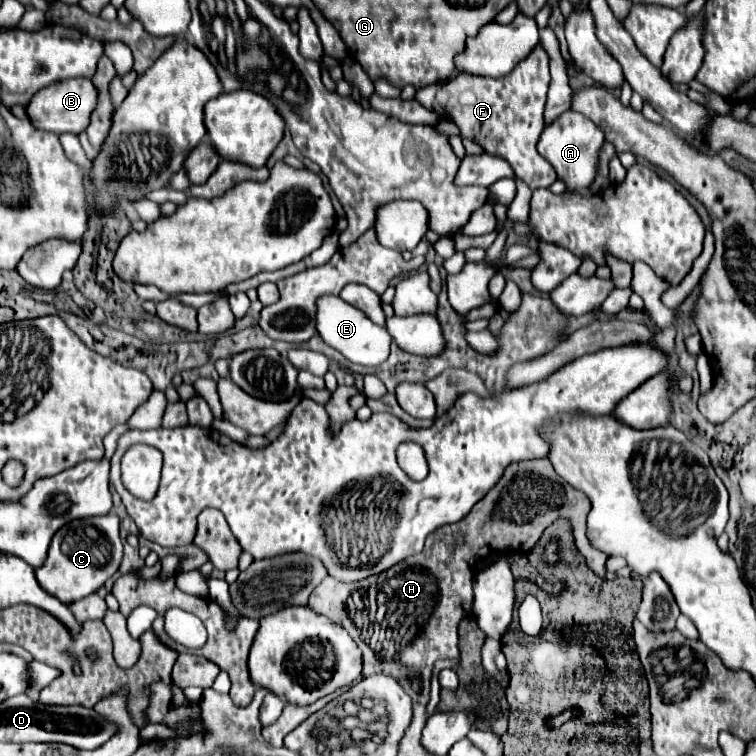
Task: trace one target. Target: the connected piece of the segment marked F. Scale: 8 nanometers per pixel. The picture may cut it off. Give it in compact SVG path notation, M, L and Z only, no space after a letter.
M538 44L508 77L492 79L460 73L446 83L418 89L414 99L426 109L436 111L440 117L454 121L460 129L460 135L478 143L488 155L506 159L516 179L524 181L534 191L556 181L552 165L548 165L548 161L544 161L544 157L540 157L536 151L536 141L540 137L540 131L544 129L548 85L548 55Z

